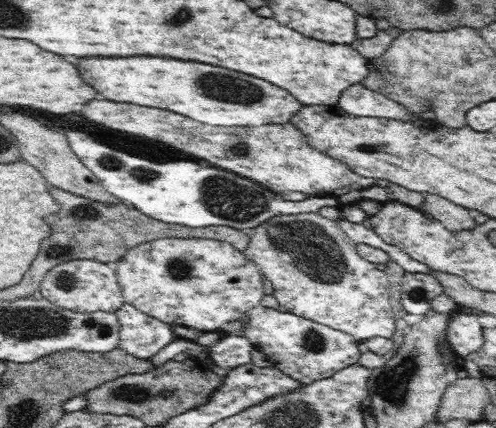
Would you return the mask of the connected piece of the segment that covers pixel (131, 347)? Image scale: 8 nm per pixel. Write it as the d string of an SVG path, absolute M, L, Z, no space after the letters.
M124 303L115 315L120 321L119 347L136 358L149 359L179 336L168 323Z

